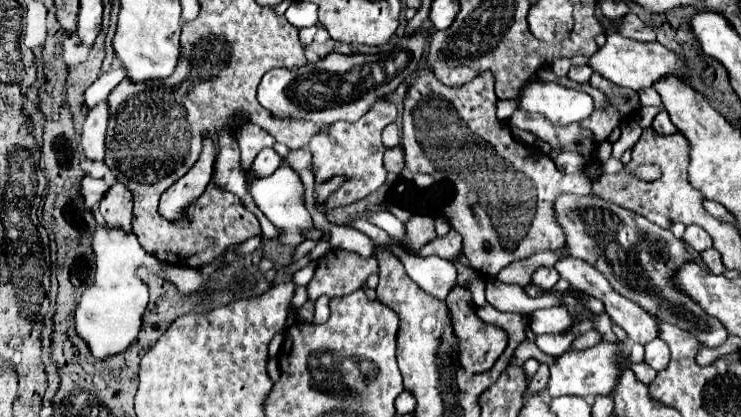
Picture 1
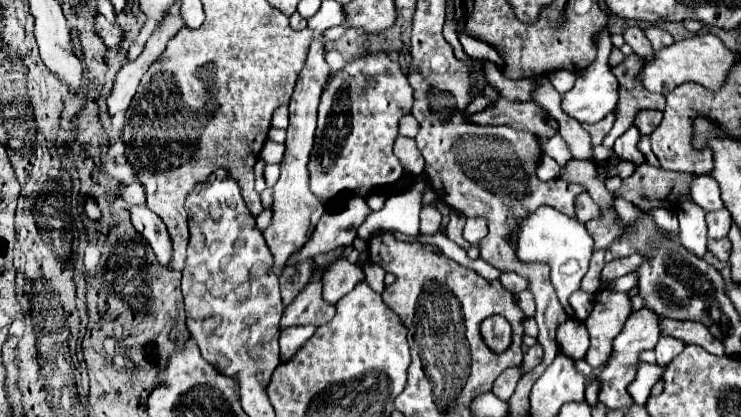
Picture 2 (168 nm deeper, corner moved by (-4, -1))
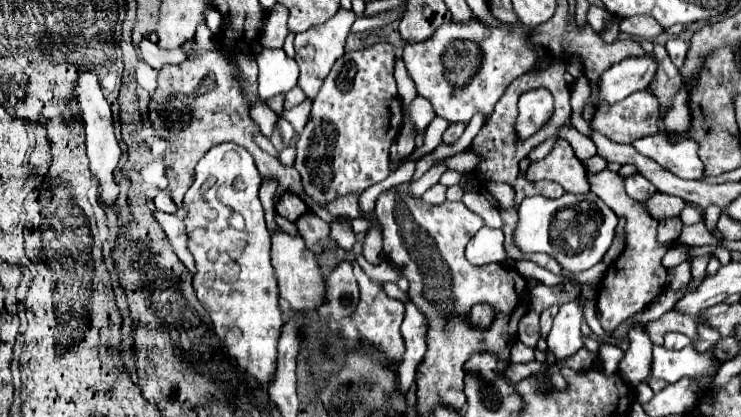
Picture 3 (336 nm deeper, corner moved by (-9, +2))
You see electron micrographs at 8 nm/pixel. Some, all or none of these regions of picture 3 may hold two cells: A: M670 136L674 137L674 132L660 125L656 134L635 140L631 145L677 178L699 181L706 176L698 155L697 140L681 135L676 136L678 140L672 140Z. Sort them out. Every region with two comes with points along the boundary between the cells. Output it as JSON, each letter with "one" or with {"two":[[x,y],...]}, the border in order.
{"A":"one"}

